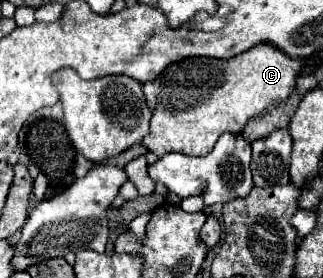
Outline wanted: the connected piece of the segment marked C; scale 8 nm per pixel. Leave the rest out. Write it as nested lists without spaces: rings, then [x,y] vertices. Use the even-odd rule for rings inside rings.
[[[256,45],[246,53],[240,53],[232,59],[210,59],[210,57],[190,57],[180,63],[164,69],[156,81],[144,83],[144,95],[152,109],[150,133],[144,137],[144,147],[158,157],[166,153],[184,153],[184,155],[204,155],[208,153],[218,137],[224,131],[240,133],[244,125],[256,117],[266,113],[276,101],[284,101],[294,91],[294,81],[300,71],[298,59],[288,59],[282,51],[272,45]]]

